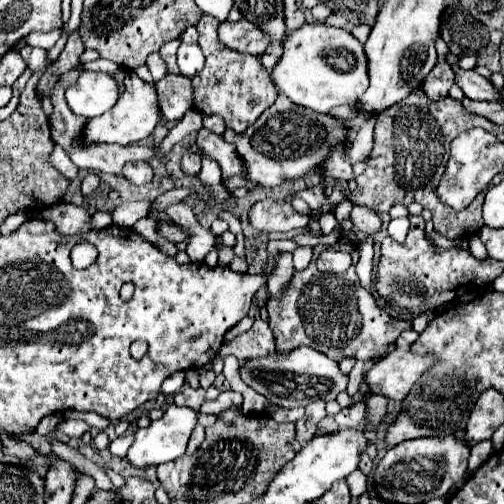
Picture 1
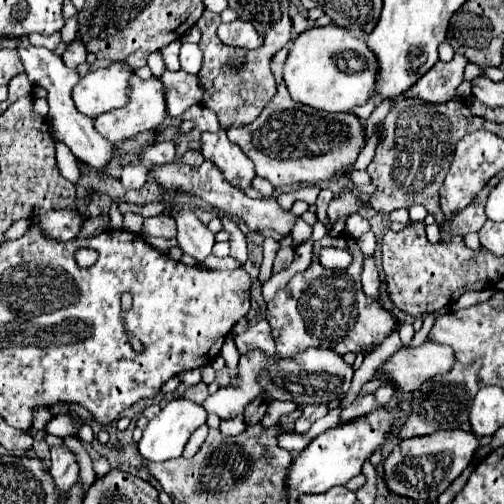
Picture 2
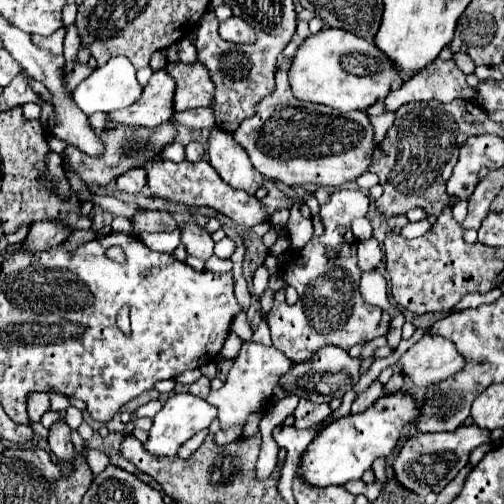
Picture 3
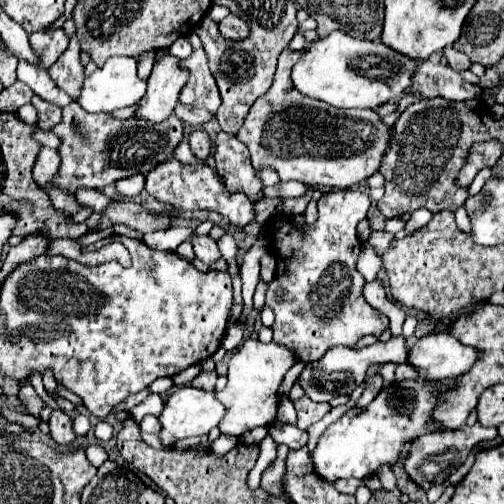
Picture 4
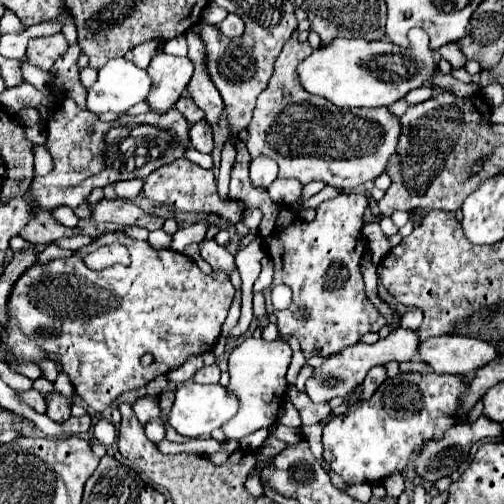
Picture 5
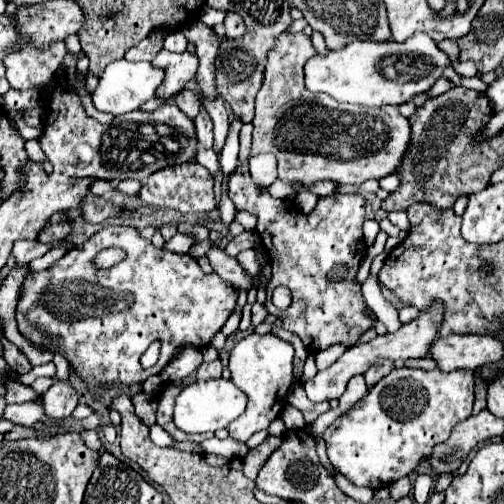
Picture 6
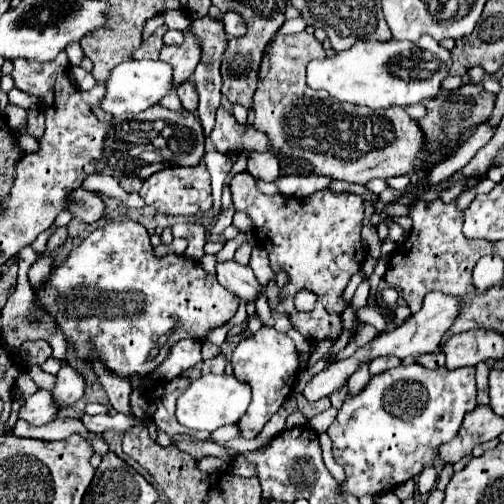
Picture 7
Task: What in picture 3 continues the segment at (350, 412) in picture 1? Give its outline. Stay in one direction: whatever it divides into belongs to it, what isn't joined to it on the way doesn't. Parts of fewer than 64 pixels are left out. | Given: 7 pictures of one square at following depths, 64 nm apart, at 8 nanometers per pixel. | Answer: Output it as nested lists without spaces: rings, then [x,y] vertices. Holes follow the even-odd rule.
[[[374,382],[370,388],[366,388],[362,394],[358,394],[358,398],[354,400],[352,404],[352,414],[360,414],[364,412],[368,406],[372,406],[378,398],[382,396],[382,384],[380,382]]]

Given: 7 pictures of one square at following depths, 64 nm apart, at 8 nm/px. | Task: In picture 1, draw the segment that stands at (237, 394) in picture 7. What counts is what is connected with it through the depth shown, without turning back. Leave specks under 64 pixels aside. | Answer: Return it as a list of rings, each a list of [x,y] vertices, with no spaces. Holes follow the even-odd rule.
[[[168,406],[164,416],[160,420],[154,420],[148,428],[140,428],[134,434],[134,444],[126,452],[126,460],[130,462],[132,468],[148,468],[148,466],[158,466],[164,462],[170,462],[186,452],[188,438],[192,434],[192,428],[196,426],[196,416],[198,412],[190,408],[180,408],[180,406]]]

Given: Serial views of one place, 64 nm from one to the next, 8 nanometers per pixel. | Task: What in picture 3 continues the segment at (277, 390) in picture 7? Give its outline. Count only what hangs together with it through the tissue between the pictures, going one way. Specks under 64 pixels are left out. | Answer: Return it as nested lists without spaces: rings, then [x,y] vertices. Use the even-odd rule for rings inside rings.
[[[244,342],[242,350],[232,364],[228,372],[228,380],[220,390],[214,390],[208,394],[208,402],[218,410],[218,418],[222,428],[230,428],[232,424],[246,424],[248,414],[262,412],[266,402],[272,396],[272,390],[276,388],[276,380],[292,366],[292,360],[288,360],[280,350],[274,346],[260,346],[254,342]]]

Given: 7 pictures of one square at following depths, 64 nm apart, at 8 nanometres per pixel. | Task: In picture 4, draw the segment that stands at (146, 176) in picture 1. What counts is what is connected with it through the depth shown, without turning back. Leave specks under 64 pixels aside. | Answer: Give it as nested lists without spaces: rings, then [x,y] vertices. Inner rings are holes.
[[[130,176],[116,182],[116,188],[122,196],[138,196],[144,190],[144,176]]]

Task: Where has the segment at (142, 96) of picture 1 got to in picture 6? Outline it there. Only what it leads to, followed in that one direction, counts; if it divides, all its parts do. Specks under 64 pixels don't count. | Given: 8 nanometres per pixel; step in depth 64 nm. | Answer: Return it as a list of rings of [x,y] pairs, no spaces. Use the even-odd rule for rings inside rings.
[[[158,52],[156,58],[152,60],[156,68],[164,68],[164,84],[160,84],[160,92],[156,92],[156,98],[168,100],[174,98],[180,90],[186,88],[190,80],[196,76],[198,60],[196,54],[184,52],[184,54],[174,54],[174,52]]]

